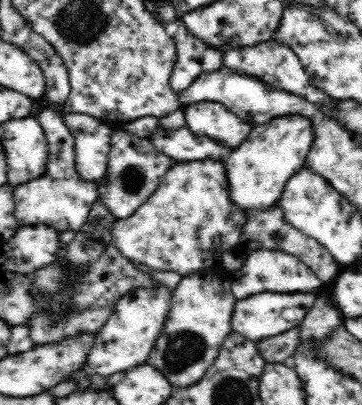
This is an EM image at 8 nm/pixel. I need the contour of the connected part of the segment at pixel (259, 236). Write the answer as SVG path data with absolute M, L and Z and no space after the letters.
M277 205L261 211L248 212L246 223L242 228L242 234L238 242L233 246L232 253L240 259L246 258L252 251L277 250L284 251L296 258L299 258L322 282L330 282L332 278L338 276L338 272L343 271L343 267L336 259L322 246L315 238L309 237L301 230L294 228L286 219L283 210Z

